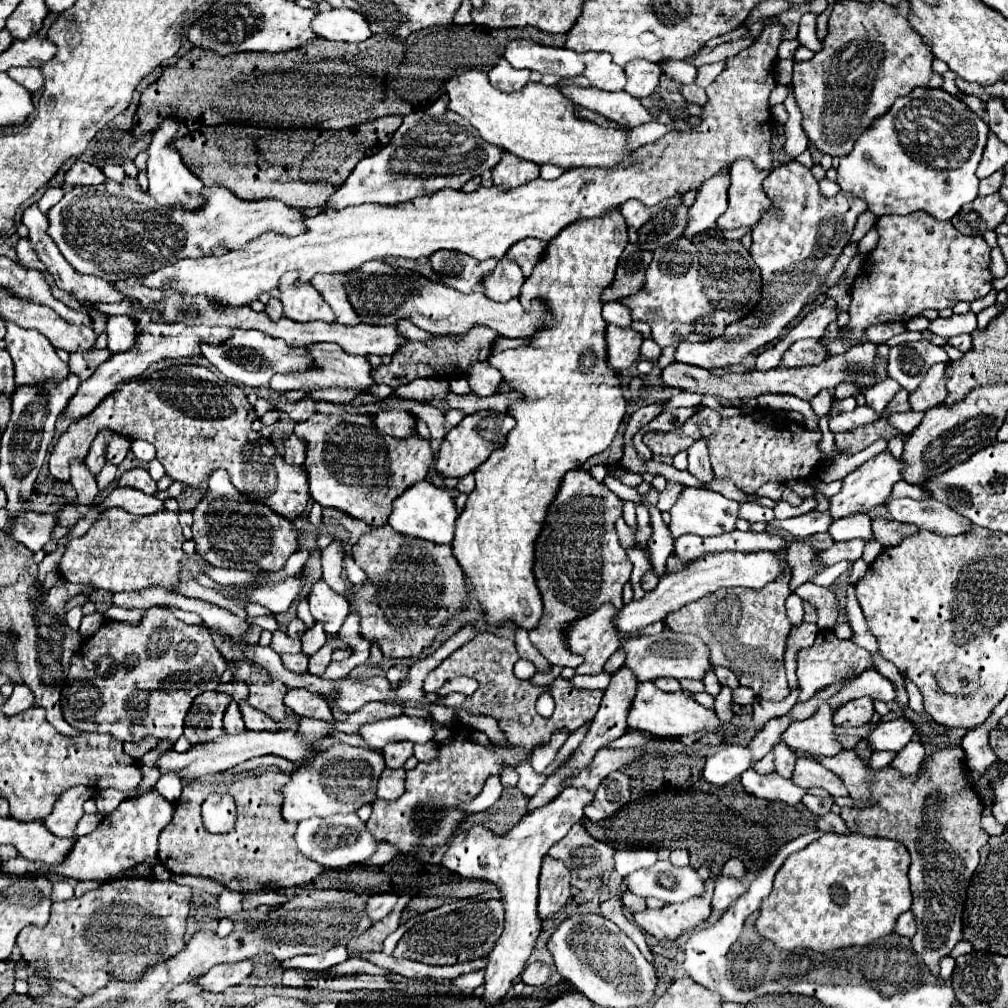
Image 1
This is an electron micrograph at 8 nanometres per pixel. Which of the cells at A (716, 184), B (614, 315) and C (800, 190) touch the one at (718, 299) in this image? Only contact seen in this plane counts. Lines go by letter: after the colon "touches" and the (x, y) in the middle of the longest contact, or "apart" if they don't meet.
A: touches (699, 232)
B: touches (627, 307)
C: touches (714, 337)

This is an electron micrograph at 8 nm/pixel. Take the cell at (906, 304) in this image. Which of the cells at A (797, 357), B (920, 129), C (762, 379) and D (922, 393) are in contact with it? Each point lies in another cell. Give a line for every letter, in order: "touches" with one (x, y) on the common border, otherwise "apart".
A: touches (823, 347)
B: touches (913, 212)
C: touches (841, 353)
D: apart

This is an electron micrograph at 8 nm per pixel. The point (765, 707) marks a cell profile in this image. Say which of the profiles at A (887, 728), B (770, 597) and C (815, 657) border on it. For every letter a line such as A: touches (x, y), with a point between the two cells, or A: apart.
A: apart
B: touches (774, 701)
C: touches (799, 693)

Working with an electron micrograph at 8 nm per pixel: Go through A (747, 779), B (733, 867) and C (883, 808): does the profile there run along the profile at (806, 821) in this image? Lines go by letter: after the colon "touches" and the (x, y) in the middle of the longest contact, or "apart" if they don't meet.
A: touches (764, 797)
B: touches (736, 858)
C: apart

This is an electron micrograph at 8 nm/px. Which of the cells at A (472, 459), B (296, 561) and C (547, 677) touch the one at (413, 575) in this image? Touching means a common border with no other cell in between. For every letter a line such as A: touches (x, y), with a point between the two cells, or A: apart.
A: apart
B: apart
C: apart

